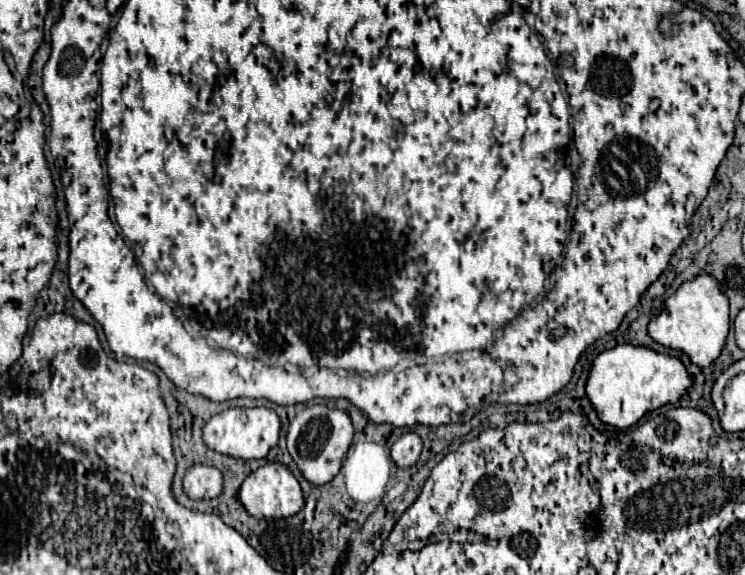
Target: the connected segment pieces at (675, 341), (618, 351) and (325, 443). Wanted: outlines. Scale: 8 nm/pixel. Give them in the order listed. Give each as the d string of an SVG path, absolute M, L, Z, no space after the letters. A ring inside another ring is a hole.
M701 274L689 282L683 282L679 290L665 300L661 314L649 322L649 336L671 350L679 350L689 356L695 366L707 368L719 358L725 338L729 334L729 302L721 292L717 280L709 274Z
M621 344L611 350L605 350L593 360L585 392L587 400L591 402L603 424L629 428L637 424L647 412L657 410L669 402L675 404L687 392L689 386L691 378L681 360L667 354L657 354L643 346Z
M307 406L295 416L295 420L289 426L287 450L293 462L297 464L299 472L303 474L303 478L309 484L323 486L339 474L343 458L349 450L351 438L353 438L353 426L345 412L331 410L327 406Z

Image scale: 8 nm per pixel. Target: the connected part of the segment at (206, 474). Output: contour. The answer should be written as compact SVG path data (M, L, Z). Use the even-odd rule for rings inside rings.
M193 464L183 476L183 492L191 500L211 500L221 494L223 478L213 466Z

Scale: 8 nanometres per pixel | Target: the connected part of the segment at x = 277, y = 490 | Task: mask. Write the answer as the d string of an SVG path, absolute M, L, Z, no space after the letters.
M265 464L251 472L239 490L239 500L255 518L287 518L303 508L303 494L295 476L281 464Z

